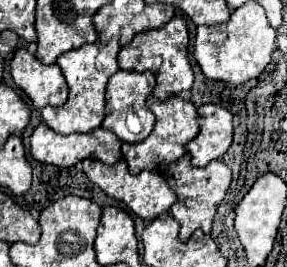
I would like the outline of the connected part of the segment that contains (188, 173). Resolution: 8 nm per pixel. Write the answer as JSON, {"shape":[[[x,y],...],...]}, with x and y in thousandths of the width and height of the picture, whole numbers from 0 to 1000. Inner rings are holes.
{"shape":[[[645,573],[631,596],[582,618],[568,655],[575,655],[582,685],[603,700],[610,730],[617,730],[617,760],[596,775],[596,805],[610,813],[610,828],[631,850],[624,858],[624,903],[645,910],[679,858],[700,858],[707,873],[728,873],[749,790],[756,790],[756,768],[777,753],[777,738],[784,738],[784,723],[805,693],[805,633],[763,596],[735,603],[707,633],[679,625],[679,618],[666,618],[666,588]]]}

